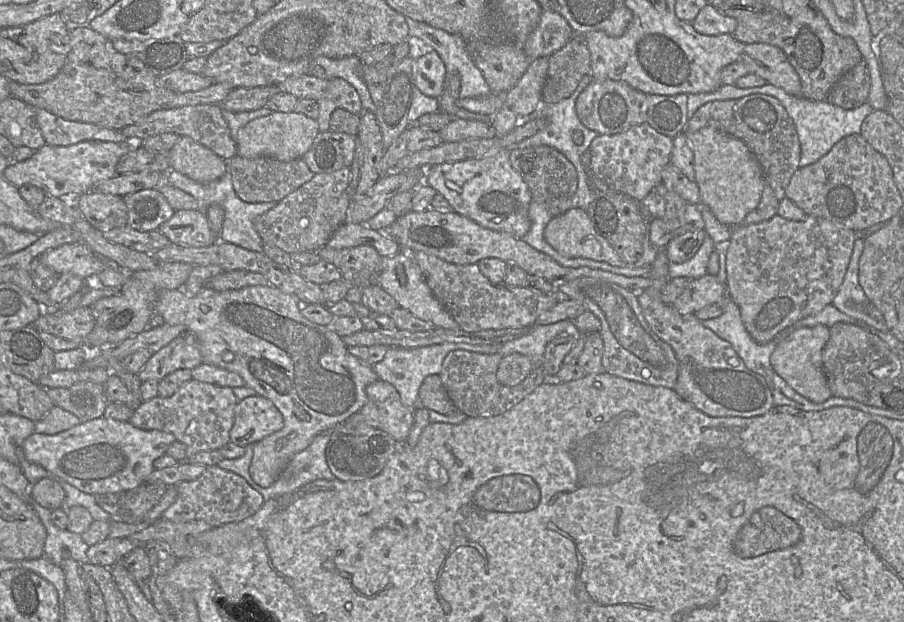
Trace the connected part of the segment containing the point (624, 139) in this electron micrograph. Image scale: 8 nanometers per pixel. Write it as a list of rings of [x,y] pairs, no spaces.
[[[647,122],[632,126],[615,134],[601,134],[595,137],[590,145],[590,174],[605,183],[610,189],[627,195],[637,201],[642,201],[651,190],[662,183],[662,170],[671,163],[673,138],[657,132]]]

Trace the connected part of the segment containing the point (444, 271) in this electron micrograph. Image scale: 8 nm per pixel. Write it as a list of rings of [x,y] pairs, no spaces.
[[[422,251],[408,252],[421,269],[427,285],[435,298],[467,332],[505,328],[530,328],[537,318],[558,303],[569,298],[554,289],[544,294],[527,286],[513,287],[505,282],[492,283],[485,277],[478,264],[459,265],[449,263]]]

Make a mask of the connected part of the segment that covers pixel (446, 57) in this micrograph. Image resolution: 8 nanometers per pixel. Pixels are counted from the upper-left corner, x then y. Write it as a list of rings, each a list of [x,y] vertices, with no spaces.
[[[411,18],[405,19],[409,27],[409,37],[420,38],[438,53],[445,65],[446,77],[460,78],[459,99],[484,97],[492,92],[483,73],[472,60],[461,36]]]

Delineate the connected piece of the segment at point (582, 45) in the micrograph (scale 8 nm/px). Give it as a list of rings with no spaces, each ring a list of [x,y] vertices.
[[[583,34],[574,35],[565,46],[548,57],[548,62],[542,100],[558,103],[570,97],[581,79],[591,74],[591,56]]]

